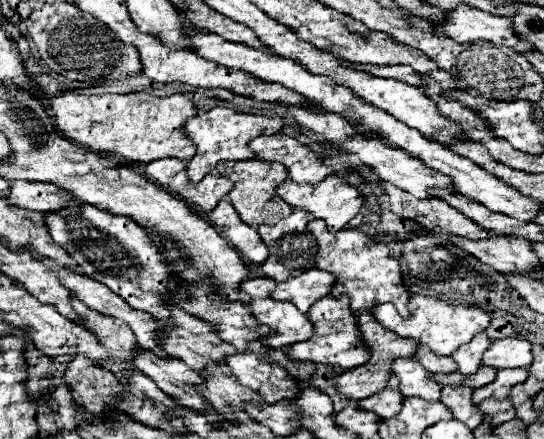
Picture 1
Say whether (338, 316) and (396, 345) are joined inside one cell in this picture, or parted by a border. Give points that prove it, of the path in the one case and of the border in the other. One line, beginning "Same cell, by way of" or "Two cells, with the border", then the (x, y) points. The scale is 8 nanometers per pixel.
Two cells, with the border (340, 371), (348, 371), (352, 368), (363, 366), (371, 358), (368, 346), (362, 341), (356, 314)

